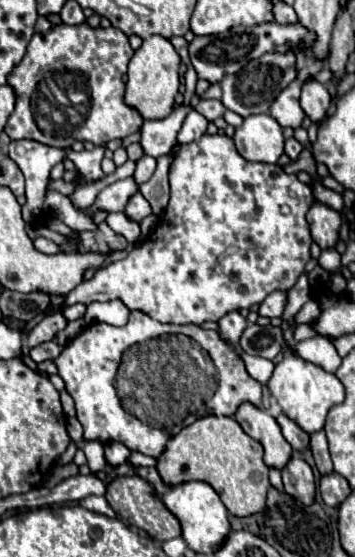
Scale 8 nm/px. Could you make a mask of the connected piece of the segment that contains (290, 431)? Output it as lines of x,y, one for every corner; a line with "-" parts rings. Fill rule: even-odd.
279,414
279,416
277,416
277,424
281,426
281,432
283,432
285,440
287,440
297,452
303,452
303,450
309,446
309,434
305,434
291,418
287,418
285,414

